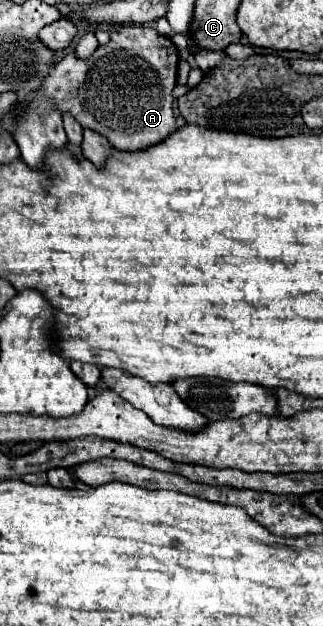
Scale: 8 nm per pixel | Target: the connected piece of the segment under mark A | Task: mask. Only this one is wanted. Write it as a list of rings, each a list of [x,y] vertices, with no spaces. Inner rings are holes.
[[[121,26],[119,30],[111,32],[111,40],[105,46],[99,46],[87,60],[81,60],[75,54],[67,54],[63,60],[55,62],[33,96],[53,100],[61,114],[71,114],[83,128],[105,136],[115,150],[139,152],[163,142],[167,136],[177,132],[171,96],[171,90],[177,84],[177,62],[177,48],[169,38],[157,34],[153,28]]]

